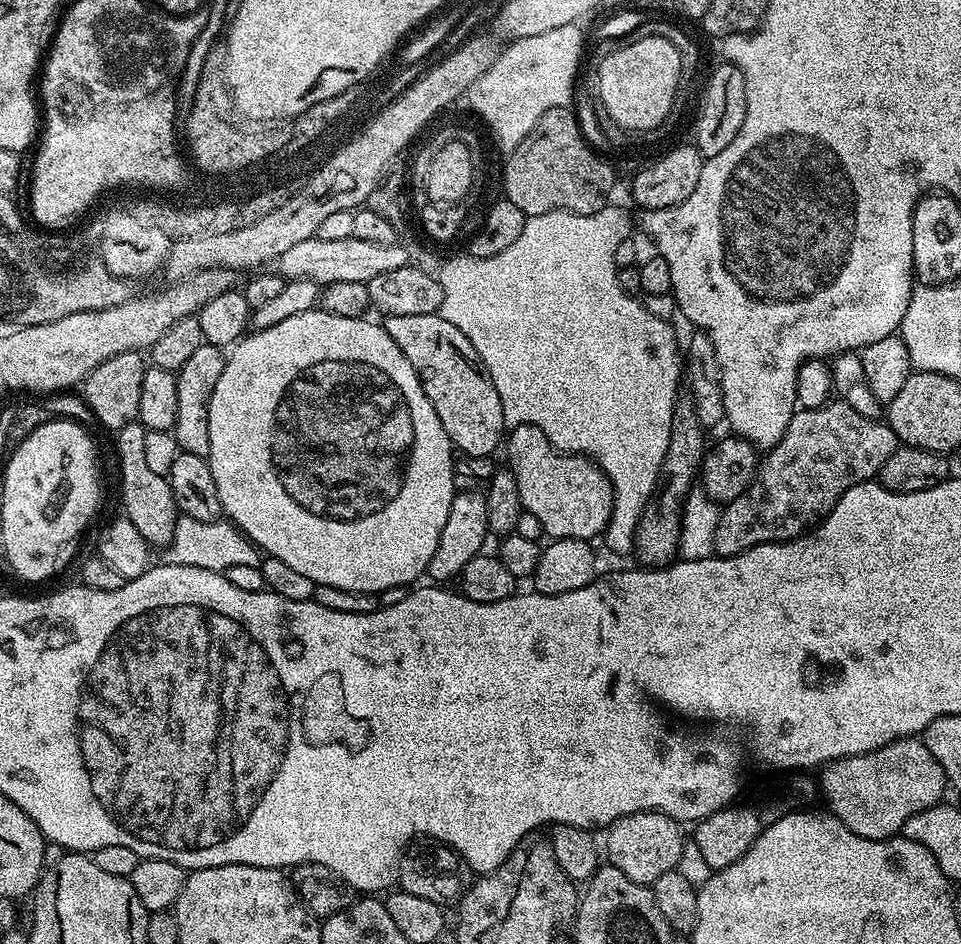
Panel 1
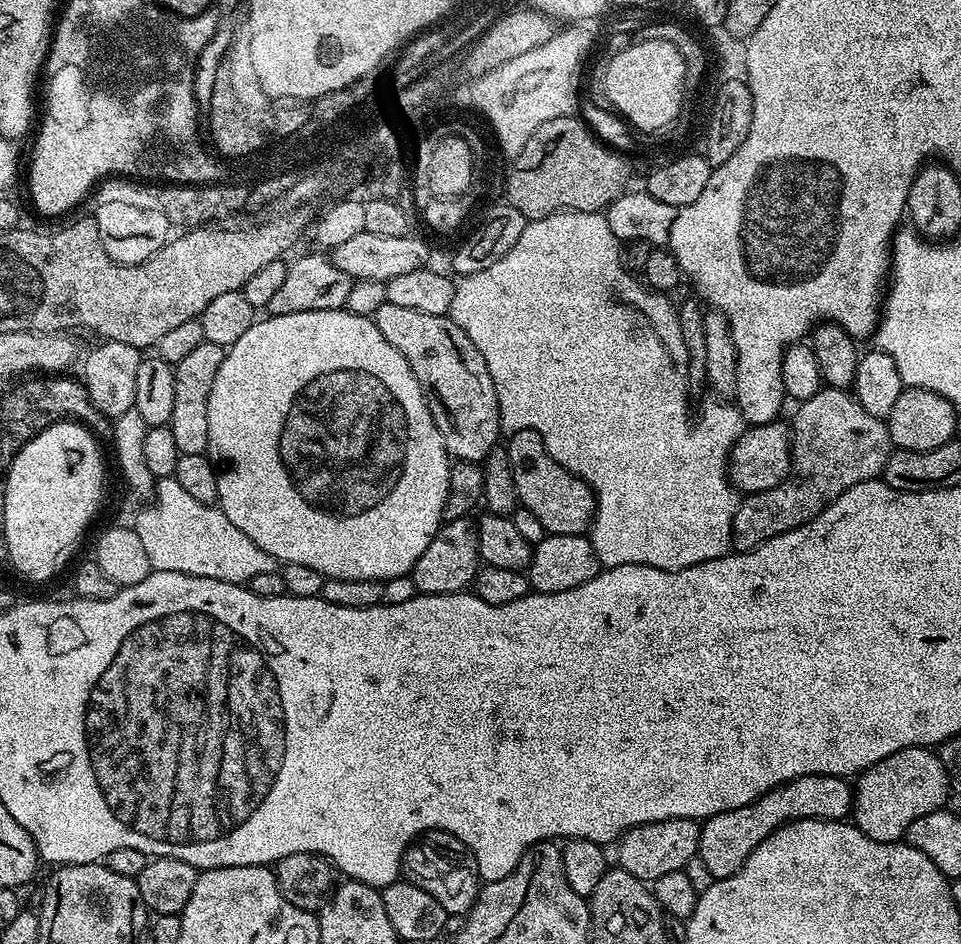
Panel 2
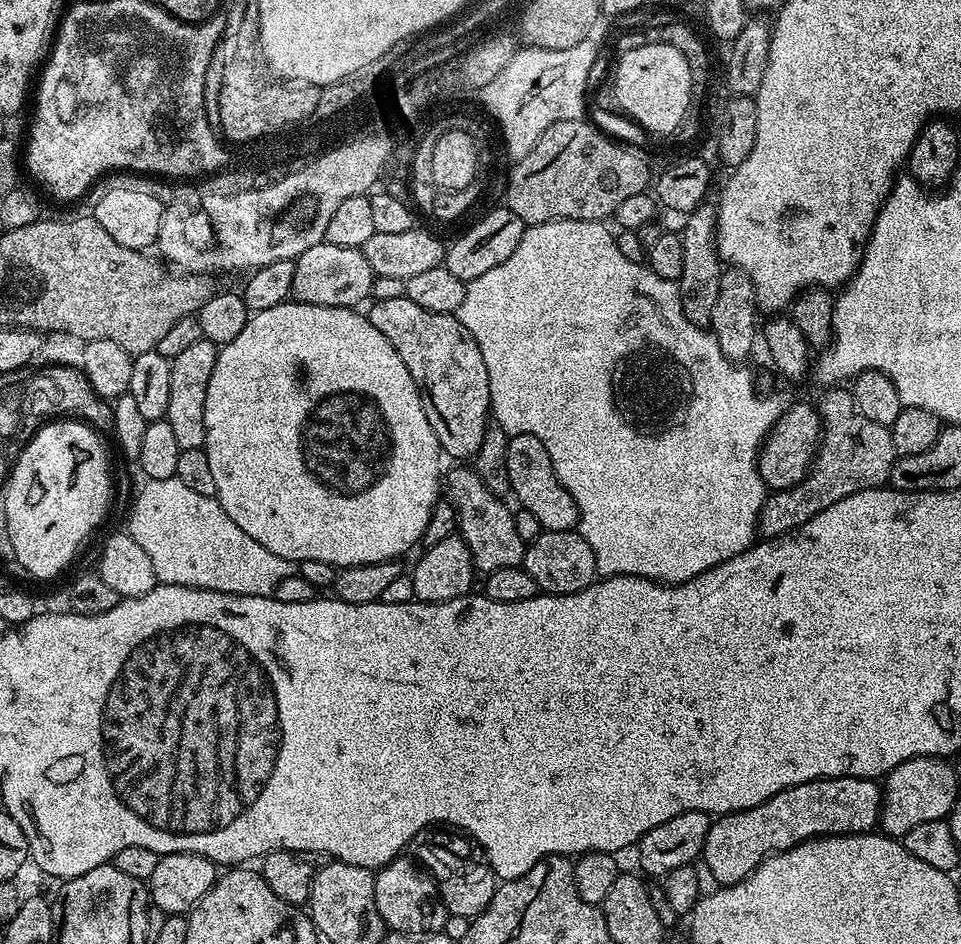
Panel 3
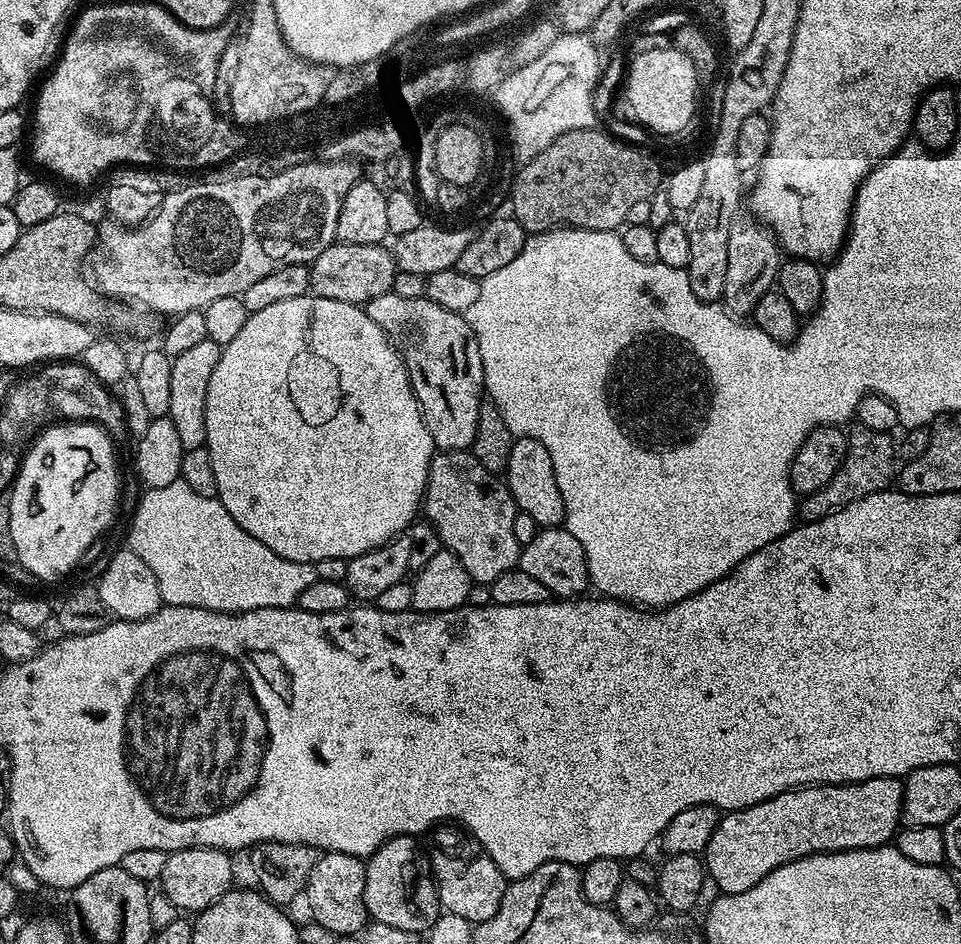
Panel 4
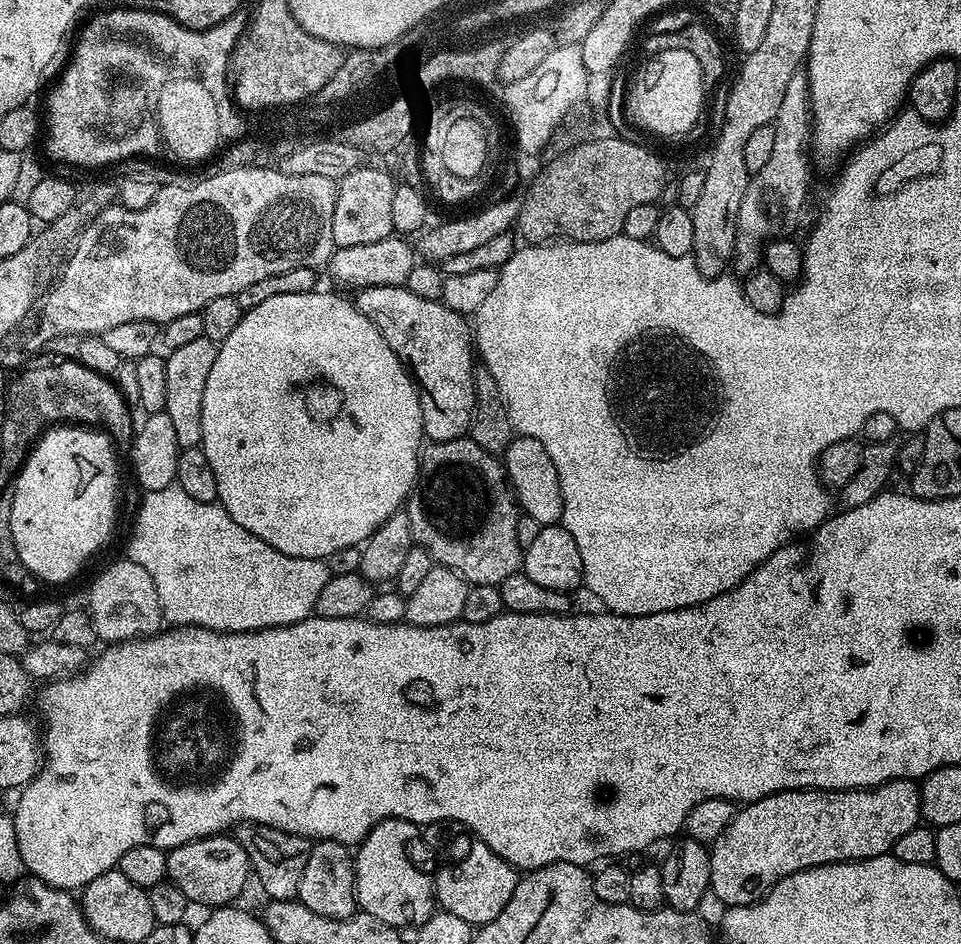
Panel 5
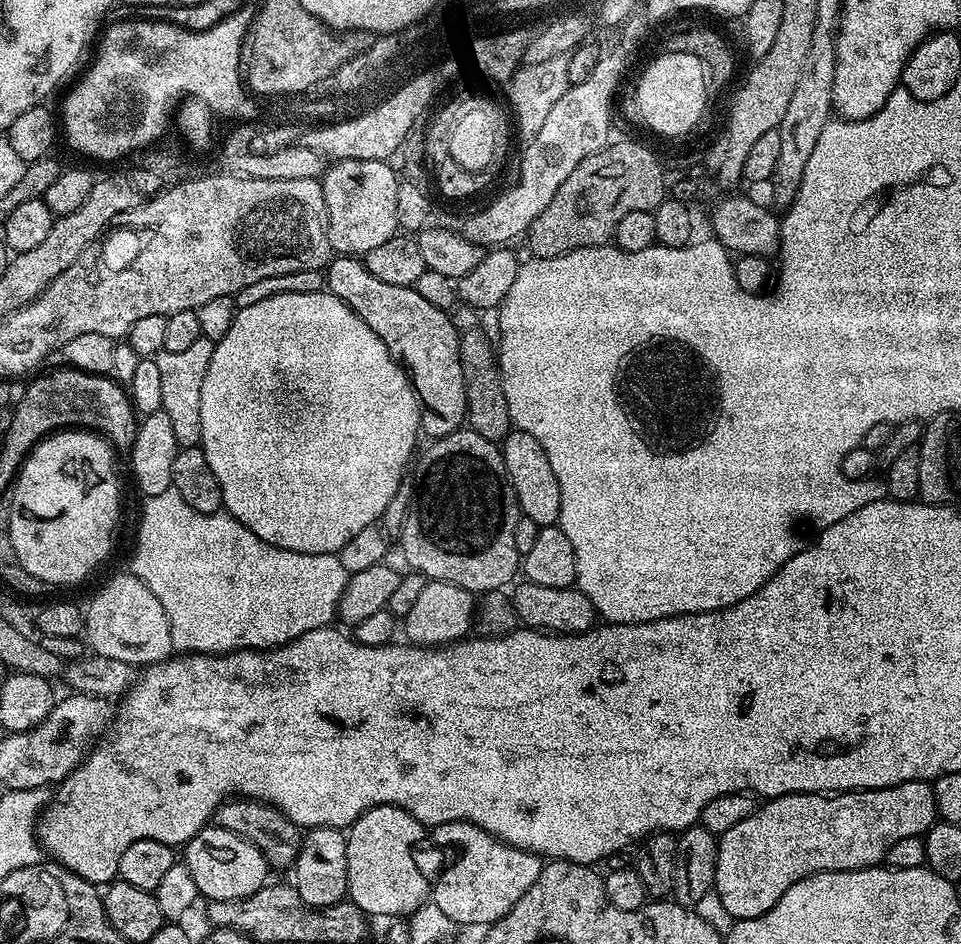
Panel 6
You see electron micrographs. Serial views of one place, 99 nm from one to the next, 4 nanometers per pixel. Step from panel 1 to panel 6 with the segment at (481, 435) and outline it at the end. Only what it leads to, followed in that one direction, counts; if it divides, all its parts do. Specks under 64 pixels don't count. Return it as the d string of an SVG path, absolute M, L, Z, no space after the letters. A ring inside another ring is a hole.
M337 255L329 259L326 265L326 288L332 295L337 296L390 350L393 358L400 361L405 372L408 373L412 387L415 388L417 396L423 407L420 410L420 426L423 435L428 438L439 438L448 436L462 427L468 414L468 403L466 402L466 386L464 385L462 362L459 361L459 335L457 334L448 312L438 310L438 306L430 306L422 294L416 292L415 287L390 286L390 282L382 282L382 278L374 278L370 270L366 270L363 259L354 256Z

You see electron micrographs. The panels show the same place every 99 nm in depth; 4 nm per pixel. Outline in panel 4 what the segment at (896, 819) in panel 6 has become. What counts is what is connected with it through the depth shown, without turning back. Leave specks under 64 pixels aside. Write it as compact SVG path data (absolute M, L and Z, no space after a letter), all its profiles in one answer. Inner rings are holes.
M898 776L870 778L857 784L809 784L802 788L791 788L754 806L721 815L718 830L714 830L702 853L706 875L718 882L721 893L742 894L742 890L758 886L758 882L762 882L766 874L778 870L778 866L798 858L823 852L885 847L901 827L903 814L904 780Z

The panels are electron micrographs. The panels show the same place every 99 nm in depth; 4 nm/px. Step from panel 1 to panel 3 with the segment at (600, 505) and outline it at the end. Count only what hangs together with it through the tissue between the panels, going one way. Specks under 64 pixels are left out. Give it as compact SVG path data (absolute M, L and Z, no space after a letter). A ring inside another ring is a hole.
M518 434L511 437L506 450L506 470L510 470L510 486L512 496L519 507L530 510L534 518L538 518L541 529L545 532L570 532L577 527L580 515L576 509L574 498L558 482L554 474L554 466L550 462L550 454L546 454L546 446L534 438L534 434Z

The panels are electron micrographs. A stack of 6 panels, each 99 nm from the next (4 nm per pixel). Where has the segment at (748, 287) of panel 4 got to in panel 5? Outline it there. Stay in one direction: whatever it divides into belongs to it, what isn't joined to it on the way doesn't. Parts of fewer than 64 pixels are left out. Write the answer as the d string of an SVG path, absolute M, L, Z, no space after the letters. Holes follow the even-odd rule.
M801 70L790 78L786 85L786 98L782 98L782 106L778 106L778 114L772 121L774 126L774 147L766 166L762 170L751 173L746 194L742 198L742 206L738 206L736 219L736 251L734 268L740 274L747 274L757 267L762 260L762 245L770 240L783 237L800 220L804 212L804 199L808 196L808 156L810 160L810 137L812 134L812 103L808 100L808 73Z

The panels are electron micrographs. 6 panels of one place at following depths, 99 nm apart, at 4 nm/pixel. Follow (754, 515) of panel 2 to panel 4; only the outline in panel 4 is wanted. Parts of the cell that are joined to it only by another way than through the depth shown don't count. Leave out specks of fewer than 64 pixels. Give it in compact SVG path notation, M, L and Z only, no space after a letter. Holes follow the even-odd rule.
M857 427L848 438L848 453L834 478L830 478L828 485L822 490L813 492L811 496L805 496L799 501L798 512L805 521L821 520L829 512L838 508L844 508L850 502L854 502L863 496L869 496L875 492L883 492L888 484L898 476L898 444L889 433L875 432Z

